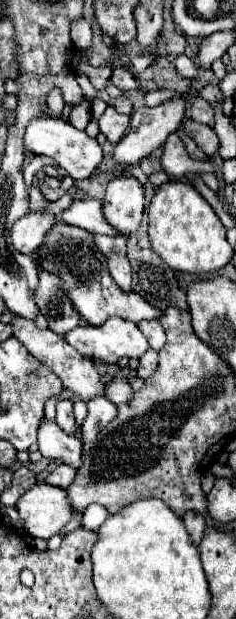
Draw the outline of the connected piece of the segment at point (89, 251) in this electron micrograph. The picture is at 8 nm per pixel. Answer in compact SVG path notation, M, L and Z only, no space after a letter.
M55 221L51 233L47 233L43 245L31 257L41 259L41 267L61 279L61 291L89 325L101 325L109 317L121 317L139 323L143 319L159 319L163 315L161 311L147 305L147 301L143 301L137 293L123 293L115 285L113 277L101 263L105 261L105 255L99 249L95 249L93 235L79 227L71 227L65 221Z

